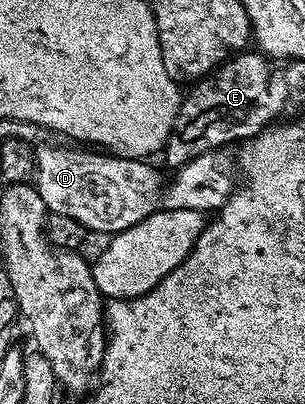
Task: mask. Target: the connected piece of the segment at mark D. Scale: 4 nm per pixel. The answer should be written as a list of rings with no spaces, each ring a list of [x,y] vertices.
[[[45,144],[34,154],[34,187],[40,198],[44,198],[47,212],[76,218],[76,222],[83,224],[91,233],[122,232],[161,210],[194,210],[214,214],[236,191],[236,160],[226,150],[205,152],[192,158],[173,169],[174,177],[166,184],[165,178],[142,158],[116,156],[102,150],[83,150],[78,146],[57,148],[54,144]]]

